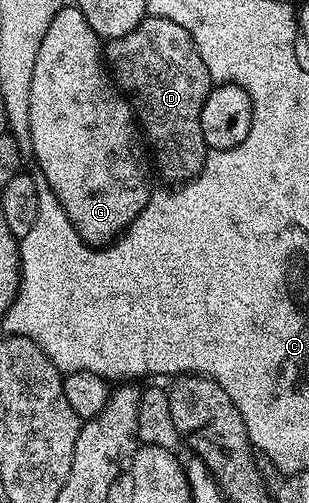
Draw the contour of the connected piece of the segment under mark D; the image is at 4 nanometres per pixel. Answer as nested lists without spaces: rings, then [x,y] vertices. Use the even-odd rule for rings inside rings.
[[[147,16],[131,32],[127,32],[127,36],[108,39],[103,46],[103,58],[114,83],[133,108],[137,125],[151,151],[152,165],[165,181],[162,183],[193,181],[205,163],[207,147],[203,140],[201,113],[203,104],[215,85],[213,77],[207,72],[207,64],[203,64],[203,56],[199,56],[195,48],[193,37],[173,20]]]

